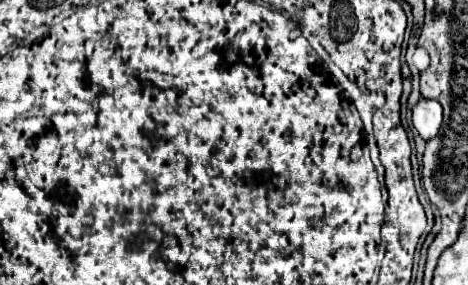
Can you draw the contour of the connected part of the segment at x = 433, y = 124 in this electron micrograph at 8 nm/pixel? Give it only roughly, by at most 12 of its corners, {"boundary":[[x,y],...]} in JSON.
{"boundary":[[420,98],[412,124],[426,142],[442,126],[440,102]]}

